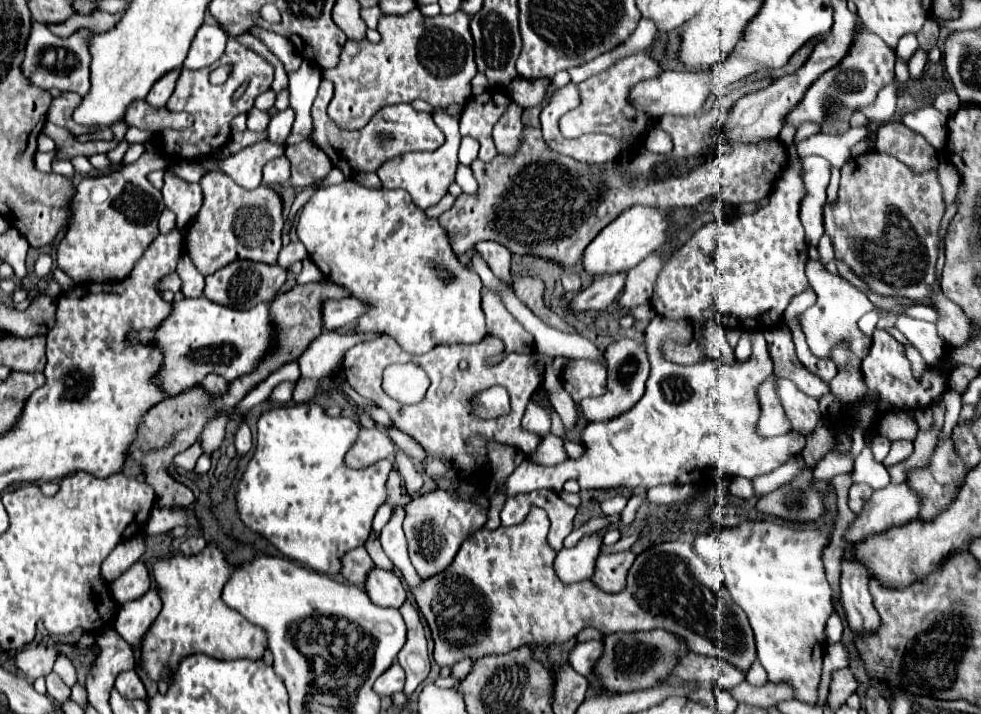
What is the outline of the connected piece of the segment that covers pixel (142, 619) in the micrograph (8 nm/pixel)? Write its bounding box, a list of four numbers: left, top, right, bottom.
[114,590,162,646]

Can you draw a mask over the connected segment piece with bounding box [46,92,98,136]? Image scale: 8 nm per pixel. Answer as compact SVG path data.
M62 92L62 94L60 94L58 98L54 98L52 104L50 104L50 110L48 110L48 116L46 116L48 122L54 122L56 126L62 126L62 128L74 132L76 136L78 136L78 134L92 134L92 132L96 132L98 128L94 128L94 130L82 130L82 126L78 126L78 124L70 118L70 114L74 112L74 106L78 106L78 102L82 102L82 96L80 96L80 94Z

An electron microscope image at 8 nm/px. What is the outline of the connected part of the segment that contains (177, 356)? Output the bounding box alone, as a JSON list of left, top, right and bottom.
[136,296,276,394]

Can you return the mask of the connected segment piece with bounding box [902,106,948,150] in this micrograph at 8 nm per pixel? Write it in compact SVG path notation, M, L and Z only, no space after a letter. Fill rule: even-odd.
M924 106L918 112L912 114L904 114L902 122L916 130L922 132L922 136L936 148L942 150L946 144L946 122L948 118L942 116L934 106Z

